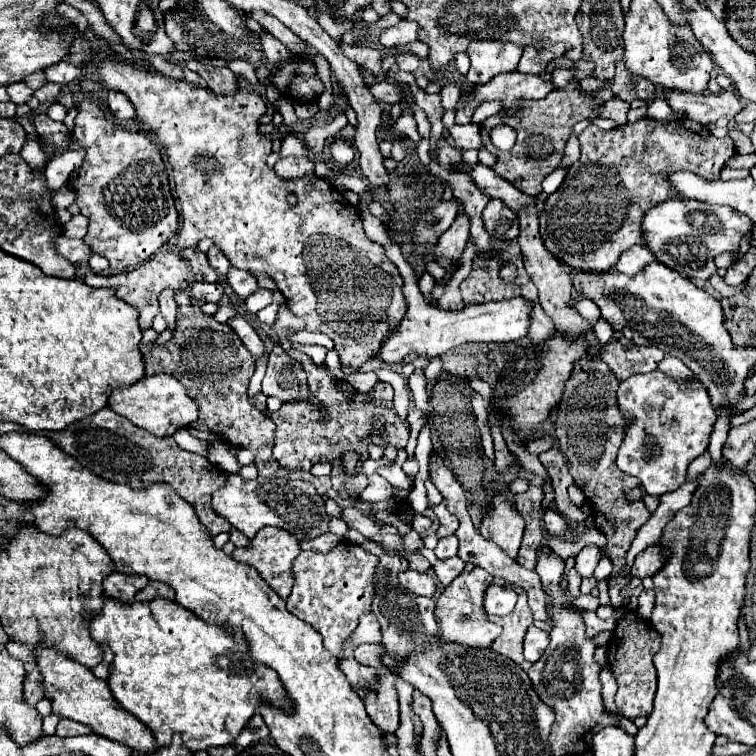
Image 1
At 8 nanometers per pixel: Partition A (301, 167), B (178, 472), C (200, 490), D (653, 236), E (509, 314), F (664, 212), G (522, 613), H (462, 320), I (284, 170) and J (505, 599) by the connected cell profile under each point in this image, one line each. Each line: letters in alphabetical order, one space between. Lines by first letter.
A I
B C
D F
E H
G
J

